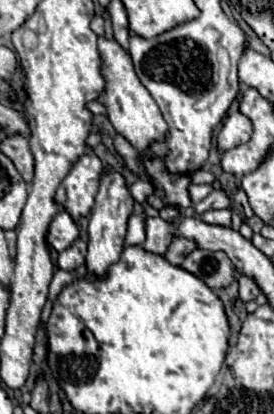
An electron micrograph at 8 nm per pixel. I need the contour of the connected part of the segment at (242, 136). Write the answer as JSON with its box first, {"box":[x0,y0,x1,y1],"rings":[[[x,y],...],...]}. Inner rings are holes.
{"box":[217,111,253,151],"rings":[[[233,111],[225,123],[223,123],[223,129],[217,137],[217,145],[219,145],[219,151],[227,151],[227,149],[233,149],[237,145],[243,145],[251,139],[251,133],[253,133],[253,123],[247,115],[243,115],[241,111]]]}

